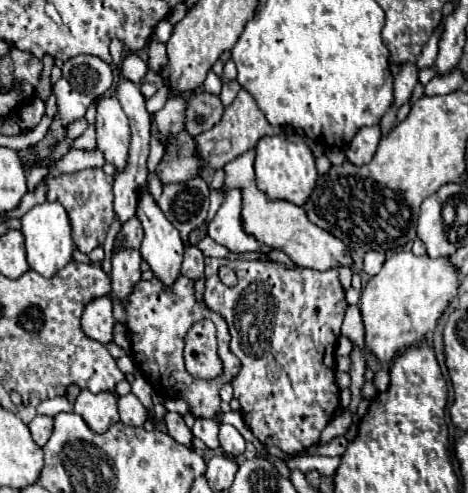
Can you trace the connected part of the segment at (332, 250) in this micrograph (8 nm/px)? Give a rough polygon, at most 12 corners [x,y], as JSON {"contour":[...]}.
{"contour":[[255,151],[223,167],[243,191],[243,227],[299,267],[351,267],[345,243],[293,203],[267,201]]}

